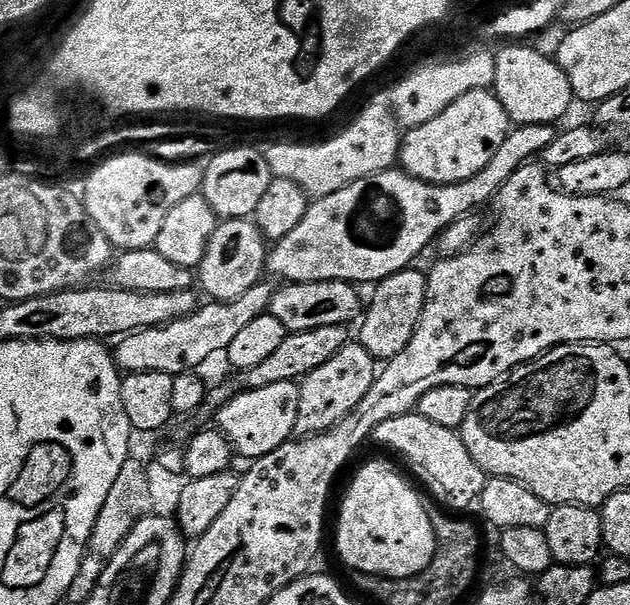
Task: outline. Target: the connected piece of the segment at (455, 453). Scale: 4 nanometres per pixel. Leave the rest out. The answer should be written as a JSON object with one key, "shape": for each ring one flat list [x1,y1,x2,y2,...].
{"shape":[[412,414,381,422,373,440,383,448,400,452,432,484,431,492,444,509,467,508,482,497,483,487,487,485,489,477,481,470,481,466,477,466,477,462,473,462,462,435,456,429,437,426,437,422,429,422,429,418]]}

